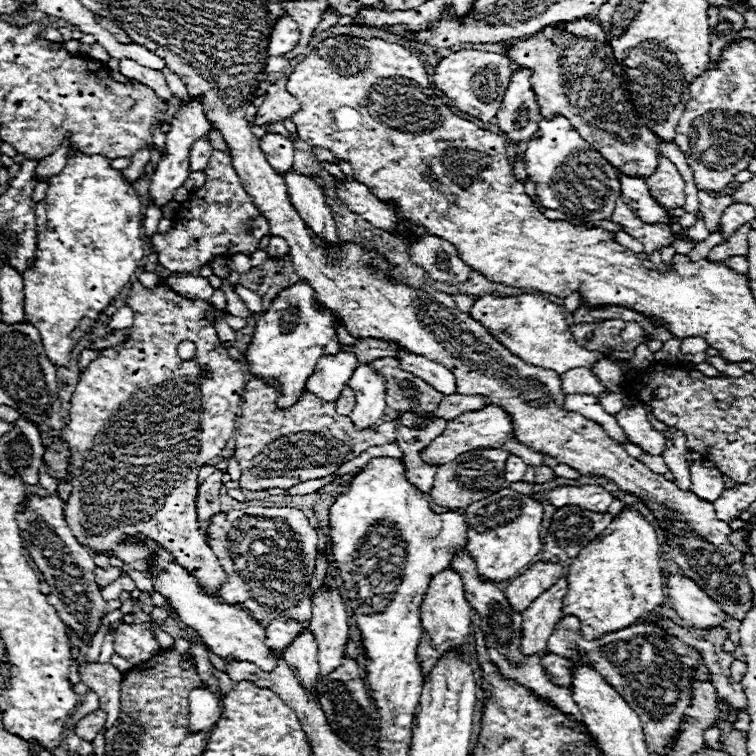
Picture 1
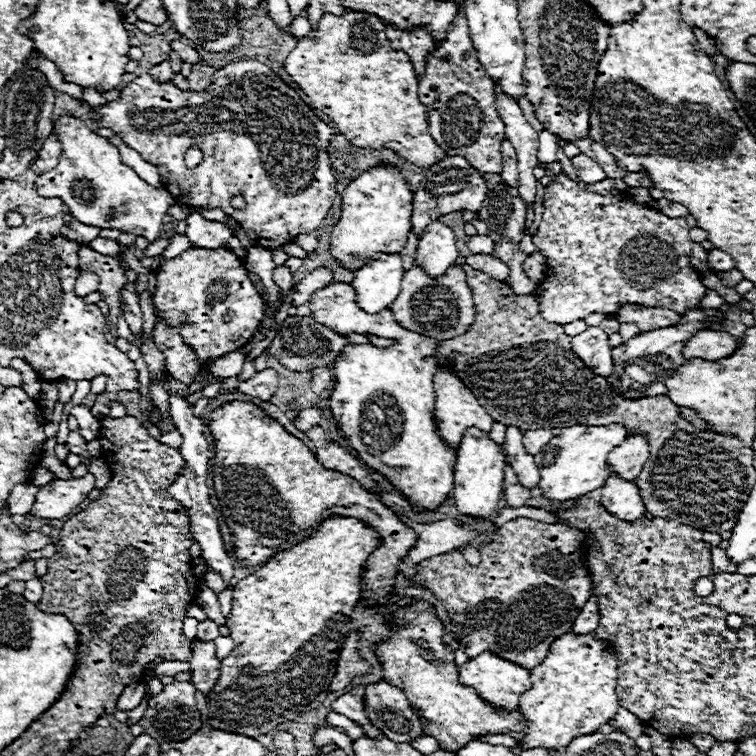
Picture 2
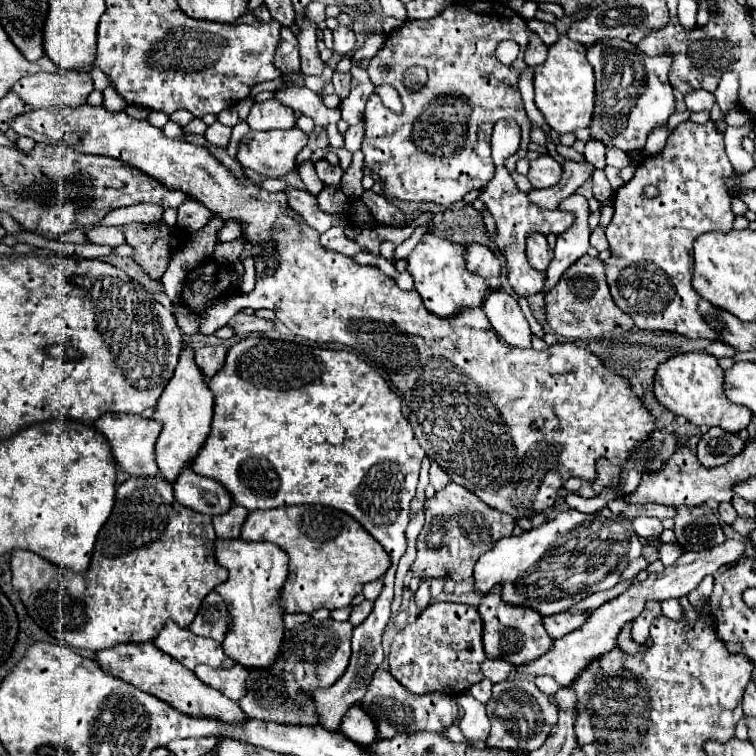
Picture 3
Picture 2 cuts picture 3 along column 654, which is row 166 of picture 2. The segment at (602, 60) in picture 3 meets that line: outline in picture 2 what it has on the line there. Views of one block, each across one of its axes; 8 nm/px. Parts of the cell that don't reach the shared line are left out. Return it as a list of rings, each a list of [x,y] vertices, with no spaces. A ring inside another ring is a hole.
[[[62,116],[54,126],[54,134],[60,138],[64,150],[58,166],[38,176],[36,192],[44,198],[62,198],[70,214],[82,224],[124,230],[134,236],[144,236],[150,244],[158,240],[162,218],[176,204],[172,194],[166,188],[146,184],[130,166],[120,162],[118,148],[106,138],[96,136],[82,120]]]

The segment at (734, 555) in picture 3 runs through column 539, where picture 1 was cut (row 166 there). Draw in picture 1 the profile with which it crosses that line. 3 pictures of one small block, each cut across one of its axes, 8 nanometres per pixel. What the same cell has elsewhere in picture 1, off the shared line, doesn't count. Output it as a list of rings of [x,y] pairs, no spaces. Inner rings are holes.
[[[660,156],[658,168],[652,176],[646,178],[646,184],[652,196],[666,208],[682,208],[684,206],[684,180],[676,166]]]

